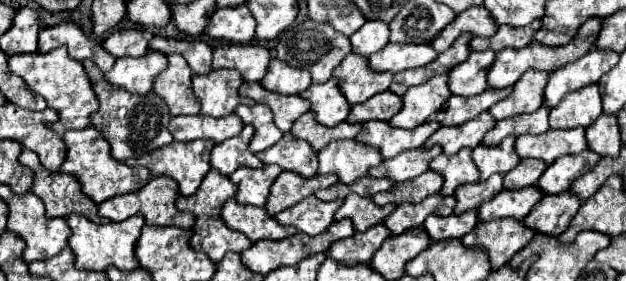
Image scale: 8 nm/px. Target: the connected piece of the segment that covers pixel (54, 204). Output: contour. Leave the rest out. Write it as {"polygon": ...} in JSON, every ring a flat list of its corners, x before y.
{"polygon":[[29,149,19,155,19,163,33,169,35,179,31,193,35,193,45,203,47,217,69,217,77,213,93,223,107,223,107,219,97,213,97,205,89,197,83,197,83,193,79,193,79,181,75,181,75,177,61,171,47,171,39,163,39,157]]}

